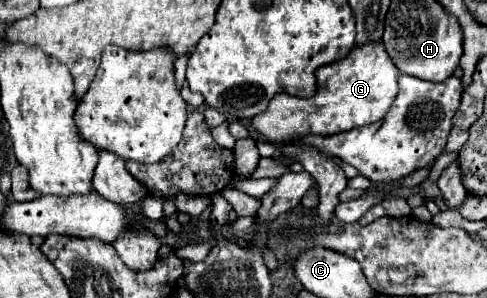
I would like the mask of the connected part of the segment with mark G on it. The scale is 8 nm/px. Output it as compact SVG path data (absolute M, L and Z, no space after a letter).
M382 45L354 47L346 59L324 65L316 71L318 89L312 97L296 97L278 93L268 109L252 117L252 127L272 143L300 143L308 135L330 137L354 127L380 121L398 95L396 77L400 71L394 67Z

